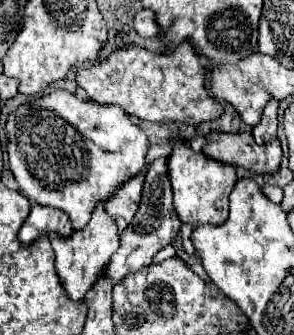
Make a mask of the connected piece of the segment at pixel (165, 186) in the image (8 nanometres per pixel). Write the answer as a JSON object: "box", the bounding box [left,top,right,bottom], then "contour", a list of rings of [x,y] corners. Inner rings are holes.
{"box":[105,158,179,286],"contour":[[[157,158],[149,166],[145,174],[145,186],[143,186],[143,200],[141,208],[137,210],[137,216],[127,224],[127,228],[121,234],[121,246],[115,252],[105,276],[107,280],[117,286],[123,278],[127,278],[131,272],[141,270],[143,266],[151,264],[151,258],[167,244],[171,244],[179,232],[179,218],[175,216],[173,200],[171,200],[171,182],[169,182],[169,168],[167,168],[167,158]]]}

